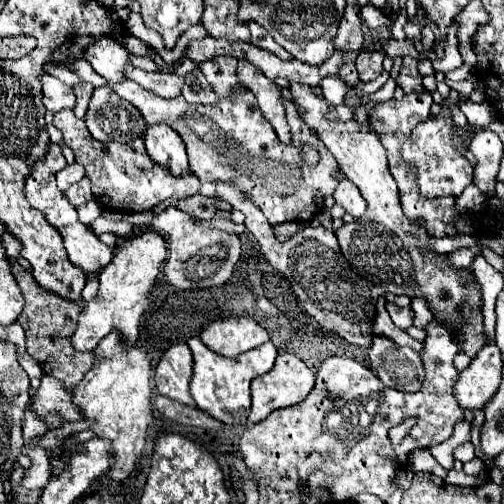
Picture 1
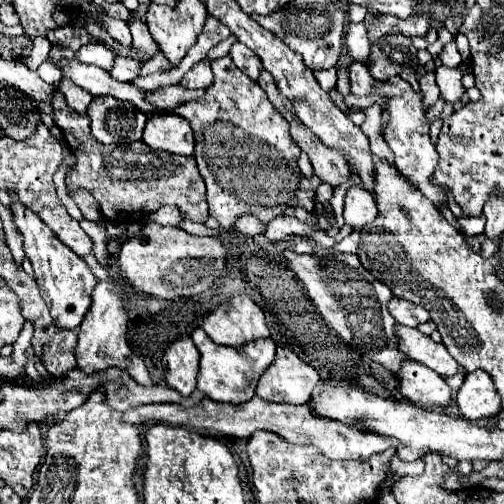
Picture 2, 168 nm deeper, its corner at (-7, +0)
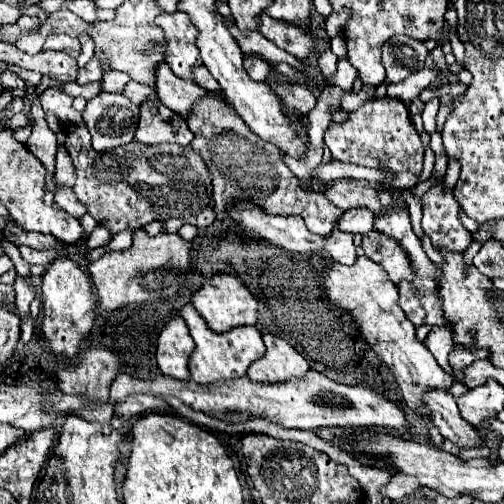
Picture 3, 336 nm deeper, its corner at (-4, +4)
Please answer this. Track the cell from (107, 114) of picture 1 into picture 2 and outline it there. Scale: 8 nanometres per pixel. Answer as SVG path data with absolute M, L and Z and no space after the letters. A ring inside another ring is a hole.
M114 96L92 98L86 114L90 116L92 136L102 144L130 144L130 142L142 140L142 130L144 130L144 124L148 120L148 116L142 110L138 110L130 102L116 100Z

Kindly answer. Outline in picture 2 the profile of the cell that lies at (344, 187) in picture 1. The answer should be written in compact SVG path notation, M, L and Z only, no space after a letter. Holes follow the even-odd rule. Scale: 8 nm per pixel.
M352 186L346 192L346 204L344 204L346 224L354 230L362 230L366 224L374 222L376 216L378 216L378 208L376 208L374 196L370 196L360 186Z

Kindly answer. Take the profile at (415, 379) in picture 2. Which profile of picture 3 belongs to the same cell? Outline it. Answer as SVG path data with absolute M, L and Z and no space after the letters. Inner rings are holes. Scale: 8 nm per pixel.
M429 388L423 394L423 404L429 412L429 422L437 426L443 438L449 438L459 448L471 448L483 444L479 432L461 418L453 394L441 388Z

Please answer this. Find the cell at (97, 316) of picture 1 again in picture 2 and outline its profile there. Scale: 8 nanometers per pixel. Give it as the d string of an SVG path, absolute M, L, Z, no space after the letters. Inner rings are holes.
M93 253L84 256L86 264L90 266L90 270L94 272L94 276L98 278L98 284L94 288L92 294L92 308L86 314L86 318L80 324L78 330L78 342L74 348L74 356L76 356L76 368L82 370L84 374L94 374L100 370L108 370L112 366L126 370L134 380L138 380L138 384L154 384L146 366L140 362L138 356L134 356L134 352L130 350L128 342L126 342L126 326L128 326L128 316L124 310L124 302L120 298L120 294L124 292L124 284L118 280L112 280L108 276L108 271L104 269L96 260Z

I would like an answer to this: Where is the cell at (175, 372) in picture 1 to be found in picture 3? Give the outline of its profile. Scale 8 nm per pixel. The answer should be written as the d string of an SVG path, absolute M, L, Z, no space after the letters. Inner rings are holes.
M173 318L163 328L159 340L157 340L157 364L159 370L165 376L177 378L177 380L189 380L189 356L193 352L195 344L193 338L185 326L183 318Z

